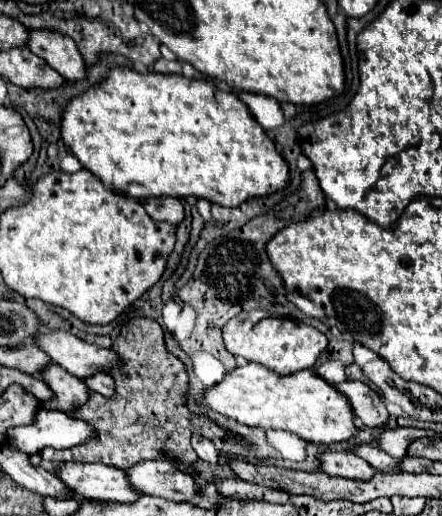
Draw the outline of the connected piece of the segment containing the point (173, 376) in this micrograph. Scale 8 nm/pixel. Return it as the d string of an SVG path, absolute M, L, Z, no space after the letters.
M131 318L121 328L111 350L121 360L119 366L107 370L107 374L115 380L115 396L105 398L97 392L91 392L89 402L73 412L73 418L79 418L95 428L95 436L89 438L85 444L67 450L45 448L41 450L43 460L101 462L127 470L141 460L163 458L163 452L171 452L183 464L193 464L197 460L197 454L189 442L191 434L201 434L211 440L227 436L227 432L207 416L197 416L187 410L185 364L177 356L167 352L163 330L155 320Z

